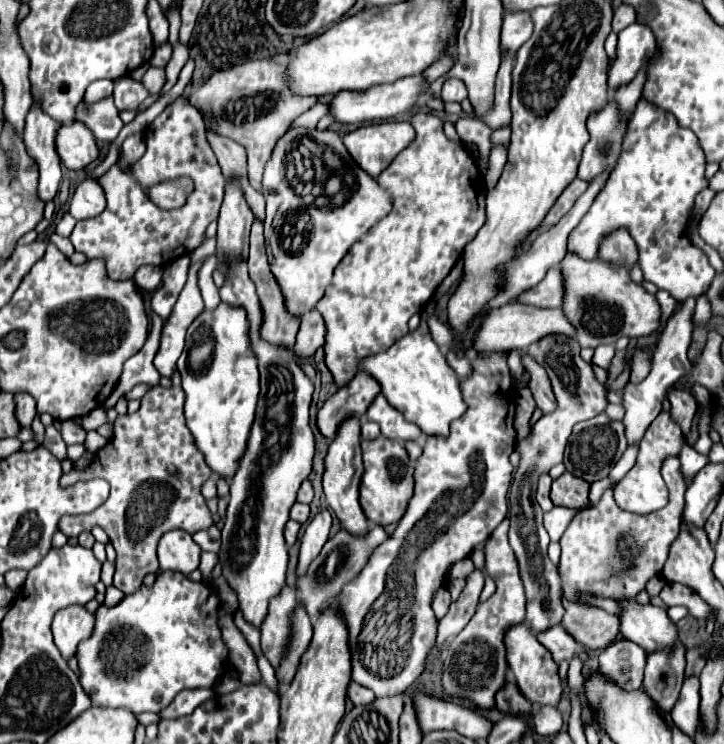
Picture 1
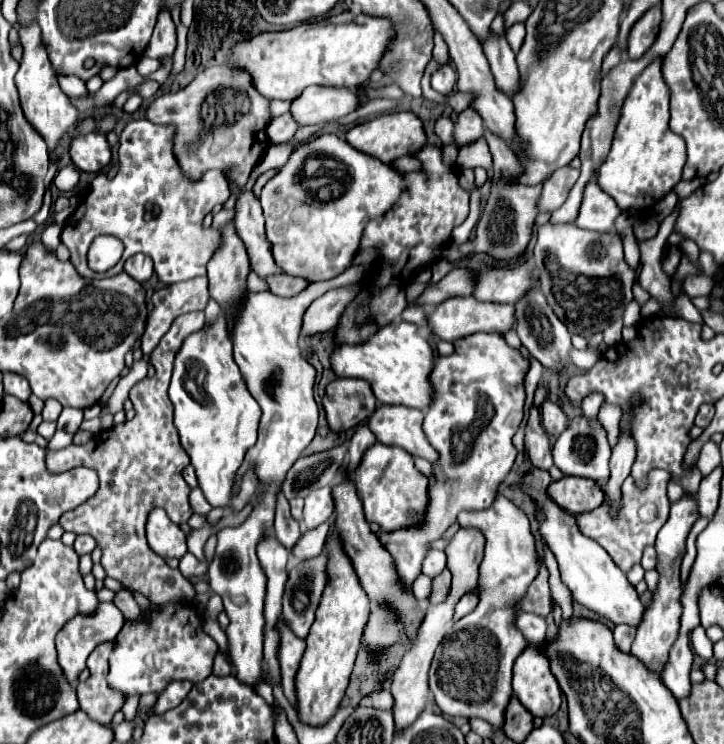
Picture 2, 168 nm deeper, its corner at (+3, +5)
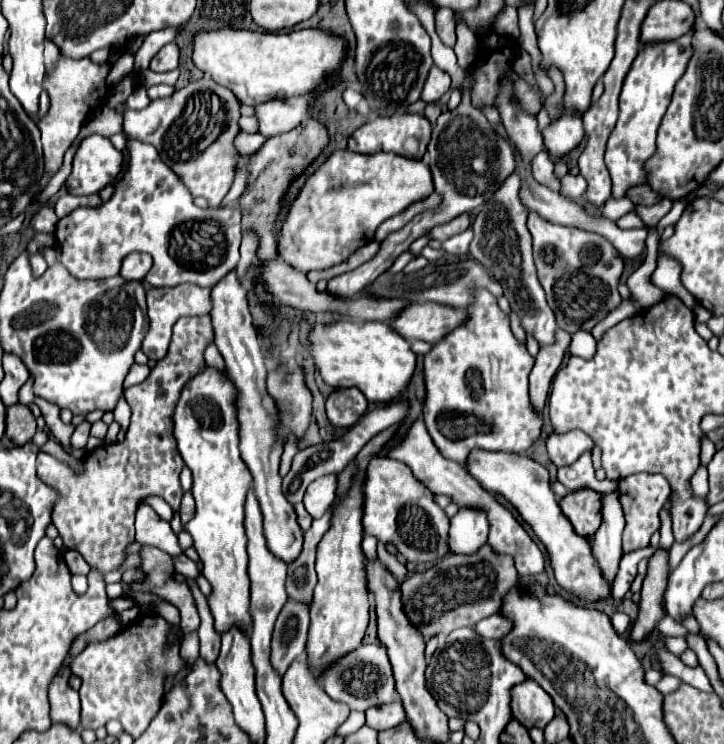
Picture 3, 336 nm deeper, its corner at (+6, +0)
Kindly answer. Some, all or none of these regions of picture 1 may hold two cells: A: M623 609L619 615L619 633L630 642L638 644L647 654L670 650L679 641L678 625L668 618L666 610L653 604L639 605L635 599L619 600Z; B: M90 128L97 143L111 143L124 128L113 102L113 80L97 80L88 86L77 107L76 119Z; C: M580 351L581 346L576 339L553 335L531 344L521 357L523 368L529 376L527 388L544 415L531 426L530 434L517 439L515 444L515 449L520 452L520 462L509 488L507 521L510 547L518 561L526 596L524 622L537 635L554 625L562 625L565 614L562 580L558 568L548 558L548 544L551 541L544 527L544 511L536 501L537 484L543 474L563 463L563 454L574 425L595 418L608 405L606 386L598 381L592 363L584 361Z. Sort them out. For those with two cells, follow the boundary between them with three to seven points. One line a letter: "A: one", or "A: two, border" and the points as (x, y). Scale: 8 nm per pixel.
A: one
B: two, border (112, 97), (108, 96), (91, 104), (85, 104), (83, 100)
C: two, border (525, 352), (531, 355), (545, 369), (551, 383), (555, 407), (551, 411), (544, 413)

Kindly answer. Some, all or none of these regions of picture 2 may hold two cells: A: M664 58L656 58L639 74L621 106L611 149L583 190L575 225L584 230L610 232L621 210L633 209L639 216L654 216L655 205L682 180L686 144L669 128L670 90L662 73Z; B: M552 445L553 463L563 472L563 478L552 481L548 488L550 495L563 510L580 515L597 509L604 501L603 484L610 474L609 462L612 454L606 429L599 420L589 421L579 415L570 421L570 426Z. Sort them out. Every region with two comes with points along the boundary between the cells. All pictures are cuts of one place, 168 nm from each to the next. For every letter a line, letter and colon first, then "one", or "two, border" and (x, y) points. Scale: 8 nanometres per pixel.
A: two, border (598, 170), (597, 183), (616, 202), (620, 210)
B: two, border (565, 476), (582, 476), (592, 478), (601, 483)

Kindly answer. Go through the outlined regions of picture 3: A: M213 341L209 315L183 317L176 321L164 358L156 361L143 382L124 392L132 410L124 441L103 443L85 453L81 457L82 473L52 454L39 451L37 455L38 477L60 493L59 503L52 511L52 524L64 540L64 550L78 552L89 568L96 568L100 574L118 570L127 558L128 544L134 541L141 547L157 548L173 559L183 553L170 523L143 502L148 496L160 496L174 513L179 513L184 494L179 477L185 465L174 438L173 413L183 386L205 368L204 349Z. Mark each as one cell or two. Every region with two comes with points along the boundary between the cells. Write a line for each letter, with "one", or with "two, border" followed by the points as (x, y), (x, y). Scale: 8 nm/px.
A: two, border (142, 504), (137, 508), (134, 515), (135, 540)

